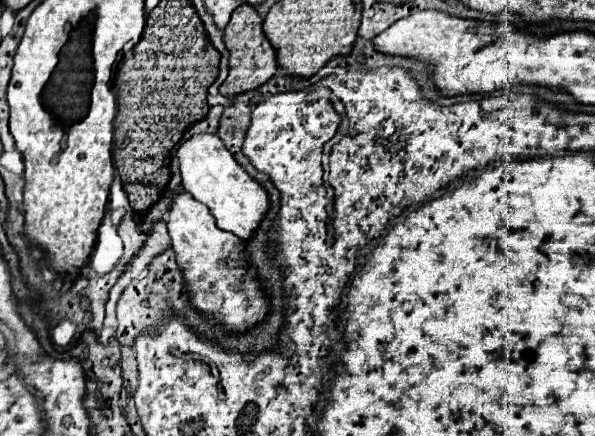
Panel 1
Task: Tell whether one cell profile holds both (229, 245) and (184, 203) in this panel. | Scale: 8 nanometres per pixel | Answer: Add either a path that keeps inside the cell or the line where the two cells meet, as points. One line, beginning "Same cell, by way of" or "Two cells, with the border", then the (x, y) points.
Same cell, by way of (222, 255)

